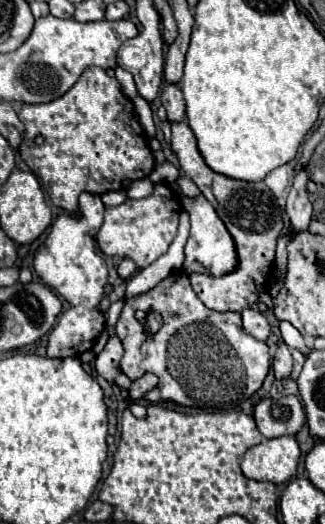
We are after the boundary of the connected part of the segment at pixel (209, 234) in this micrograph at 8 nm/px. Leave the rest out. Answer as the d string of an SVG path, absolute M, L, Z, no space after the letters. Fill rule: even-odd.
M197 196L195 200L181 198L183 208L191 216L191 236L185 244L185 262L183 270L187 274L199 272L199 264L205 268L211 276L225 276L237 268L237 246L233 244L233 236L229 236L229 230L225 228L223 220L217 216L215 208L205 200L205 196Z

